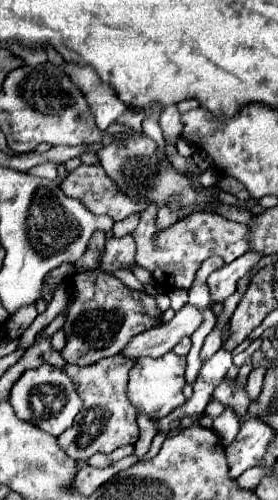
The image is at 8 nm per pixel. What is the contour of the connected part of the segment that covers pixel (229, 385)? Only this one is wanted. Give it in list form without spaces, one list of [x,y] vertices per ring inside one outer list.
[[[222,380],[216,388],[214,388],[214,398],[220,400],[222,404],[230,406],[234,410],[234,414],[238,416],[238,422],[244,422],[242,418],[248,414],[248,406],[250,406],[250,398],[246,394],[244,386],[238,386],[238,380]]]

